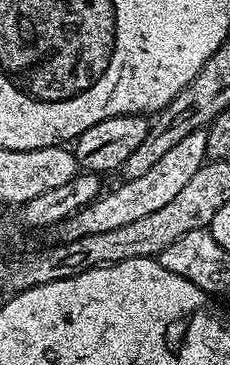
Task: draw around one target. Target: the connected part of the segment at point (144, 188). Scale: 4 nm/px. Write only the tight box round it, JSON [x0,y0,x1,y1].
[60,128,207,242]

